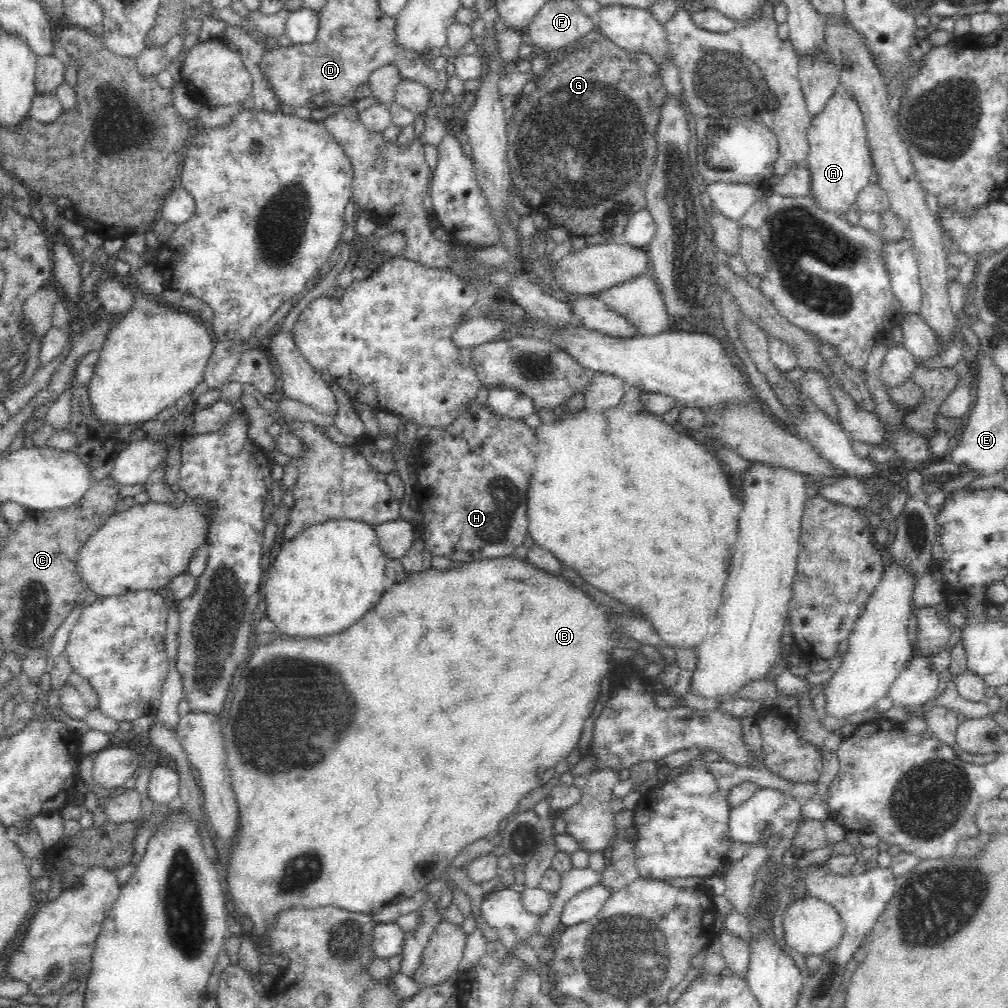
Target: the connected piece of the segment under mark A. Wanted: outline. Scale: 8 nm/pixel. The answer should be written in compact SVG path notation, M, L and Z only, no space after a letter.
M847 92L833 94L818 112L811 117L807 130L809 153L806 158L812 177L812 190L822 207L840 211L846 215L850 204L856 202L857 194L864 186L873 183L873 160L868 144L866 119L858 99Z

